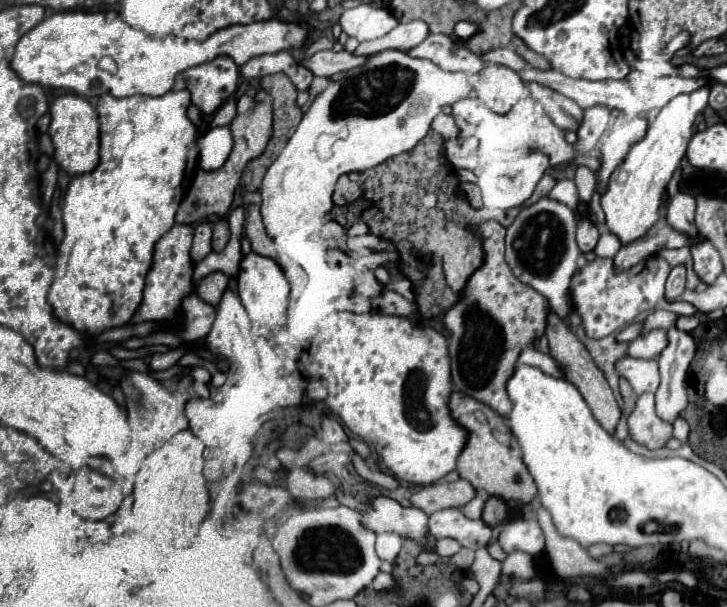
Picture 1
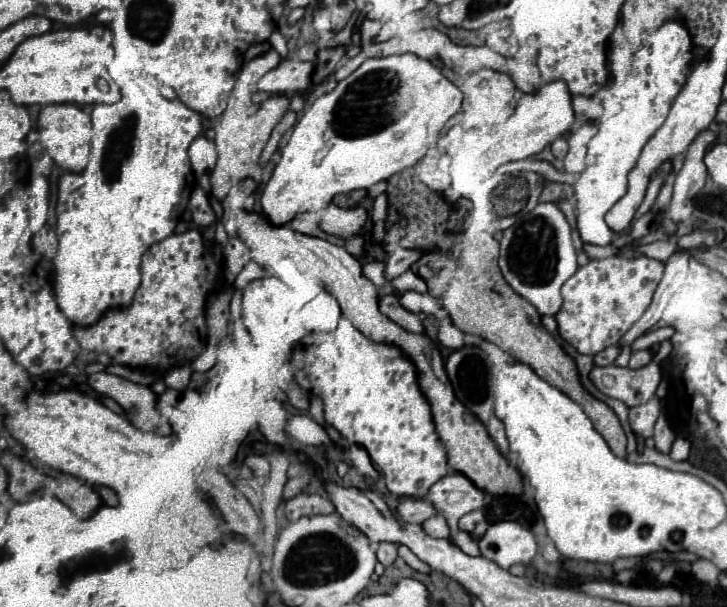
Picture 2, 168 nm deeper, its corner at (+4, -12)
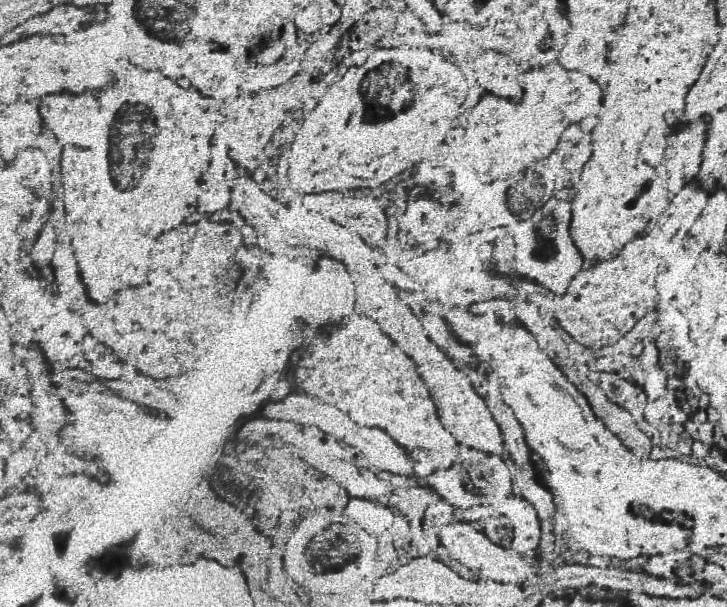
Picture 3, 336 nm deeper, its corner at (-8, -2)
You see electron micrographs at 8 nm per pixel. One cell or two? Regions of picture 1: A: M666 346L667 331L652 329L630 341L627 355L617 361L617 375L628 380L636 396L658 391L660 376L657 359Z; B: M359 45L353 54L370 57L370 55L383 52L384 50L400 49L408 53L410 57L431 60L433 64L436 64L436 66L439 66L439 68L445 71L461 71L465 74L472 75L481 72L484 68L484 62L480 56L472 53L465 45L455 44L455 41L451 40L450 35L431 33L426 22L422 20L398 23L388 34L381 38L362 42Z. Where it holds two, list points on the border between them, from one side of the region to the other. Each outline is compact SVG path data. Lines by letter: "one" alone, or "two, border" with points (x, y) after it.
A: two, border (626, 355), (635, 358), (656, 359)
B: two, border (431, 33), (415, 46), (404, 50)

